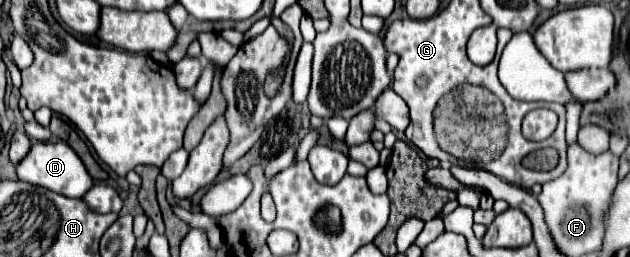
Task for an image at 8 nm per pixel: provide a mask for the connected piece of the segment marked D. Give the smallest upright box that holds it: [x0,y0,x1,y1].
[16,142,92,198]

